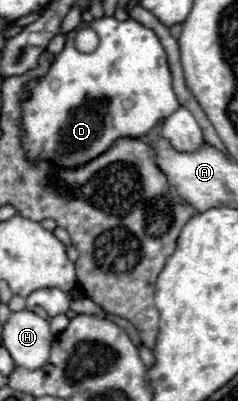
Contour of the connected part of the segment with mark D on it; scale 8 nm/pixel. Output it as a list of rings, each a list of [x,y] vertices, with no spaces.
[[[104,16],[92,22],[92,30],[100,36],[100,46],[92,54],[78,52],[74,48],[76,32],[68,32],[66,46],[52,62],[48,74],[42,80],[28,82],[30,98],[22,104],[22,146],[30,160],[52,160],[64,168],[76,168],[108,150],[118,138],[140,138],[148,134],[158,120],[180,108],[172,90],[166,52],[150,28],[132,18],[118,22],[114,16]]]

